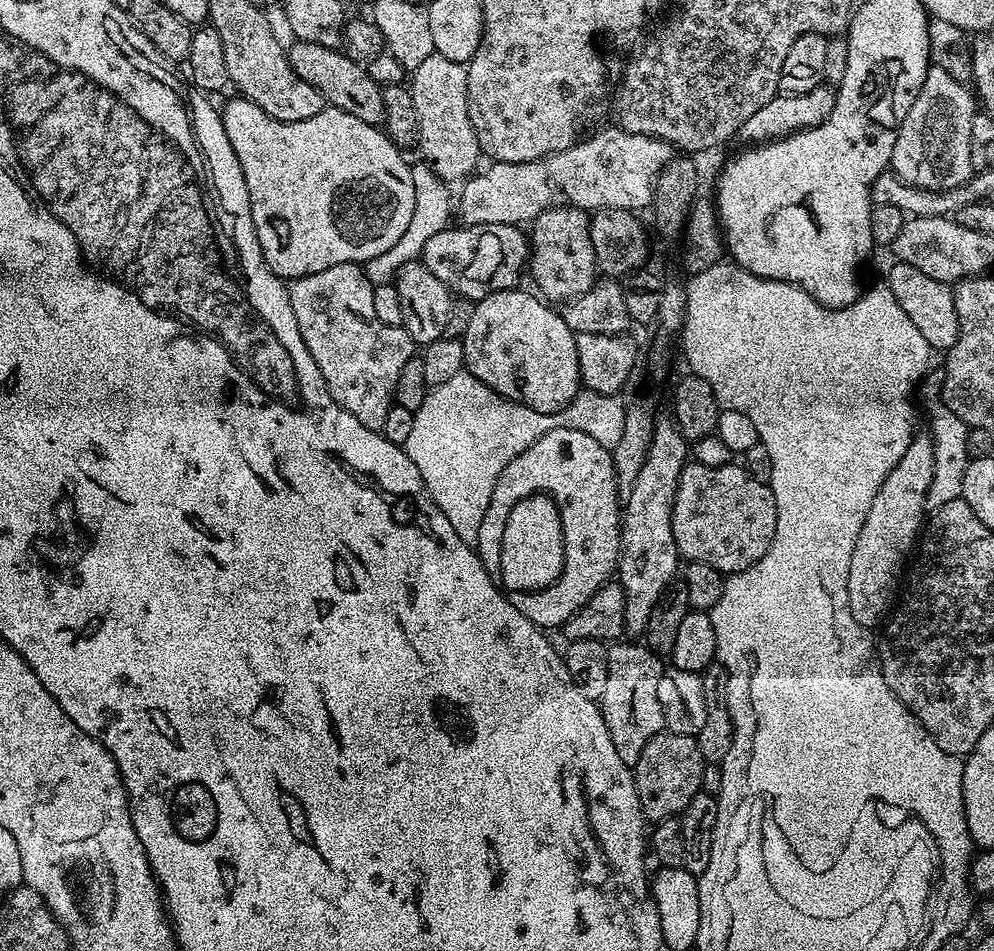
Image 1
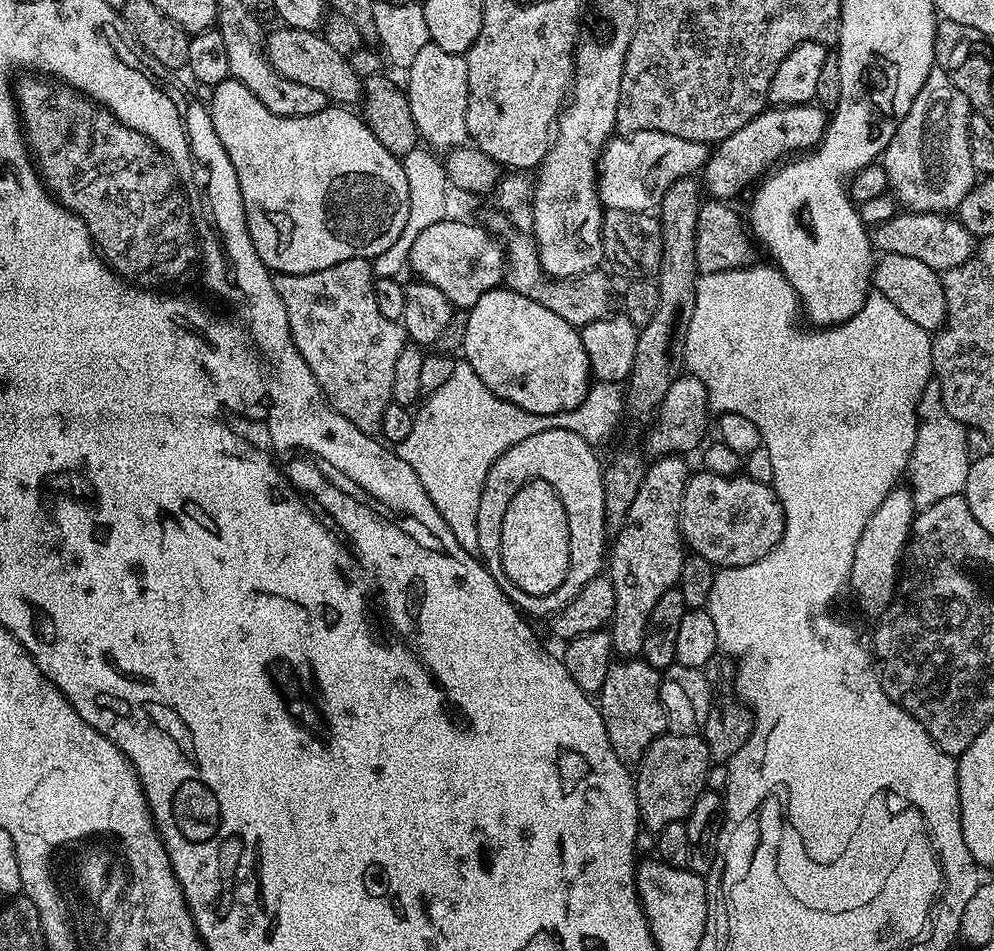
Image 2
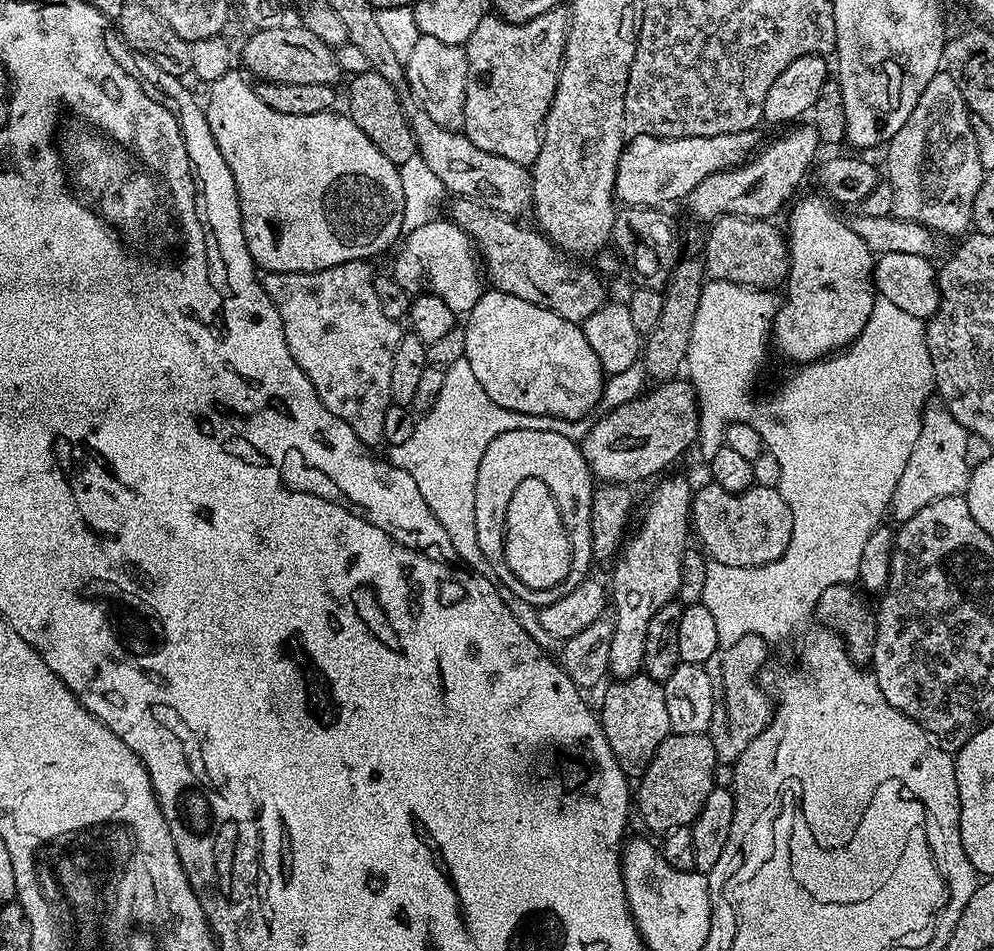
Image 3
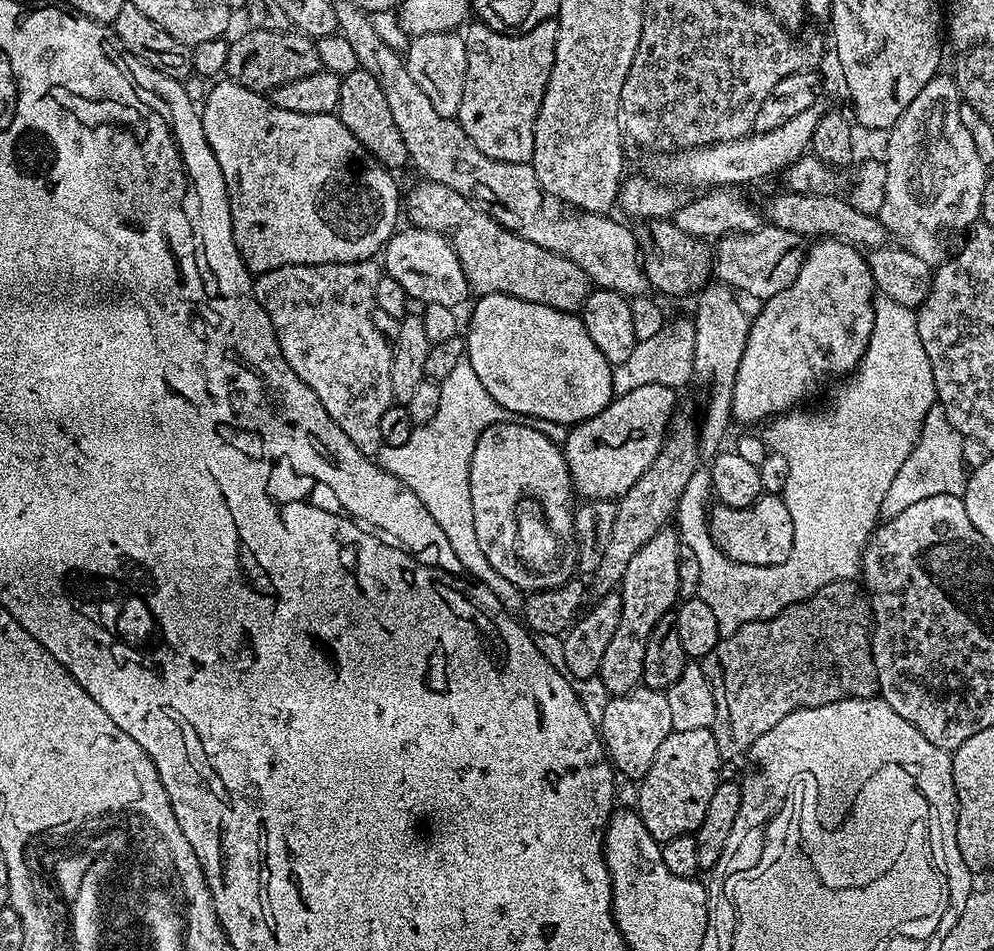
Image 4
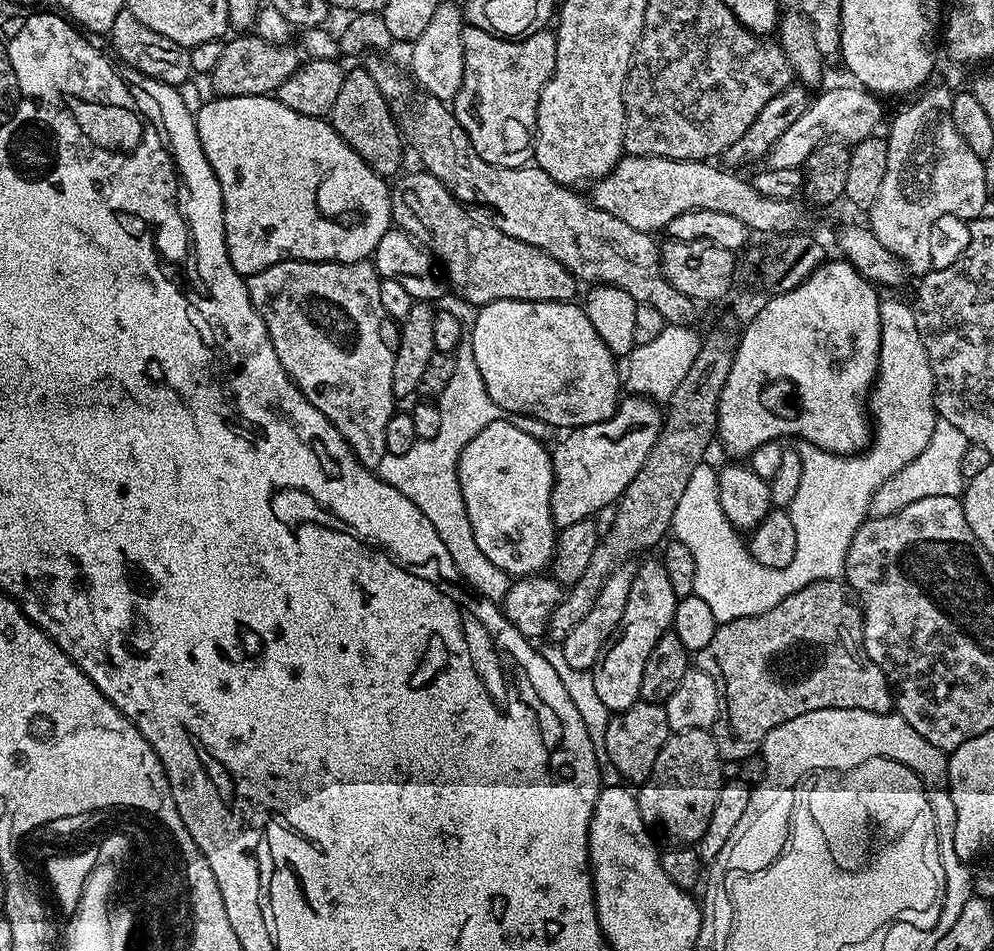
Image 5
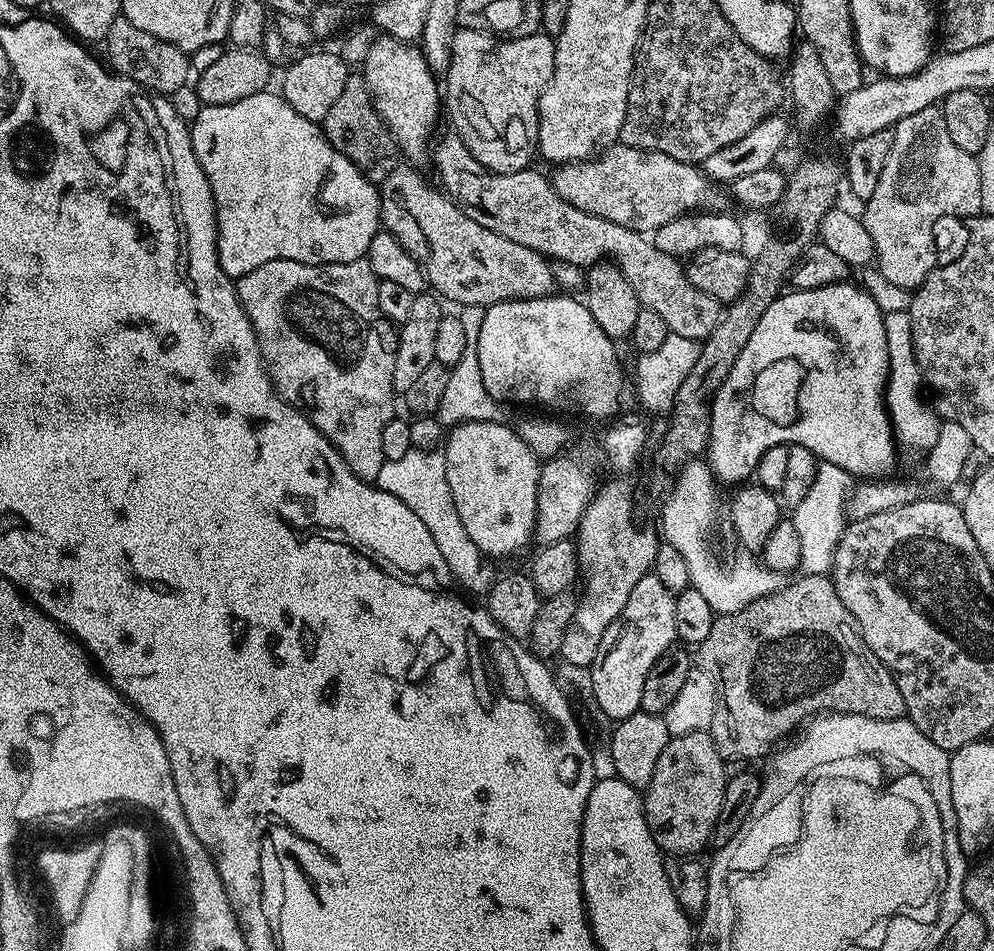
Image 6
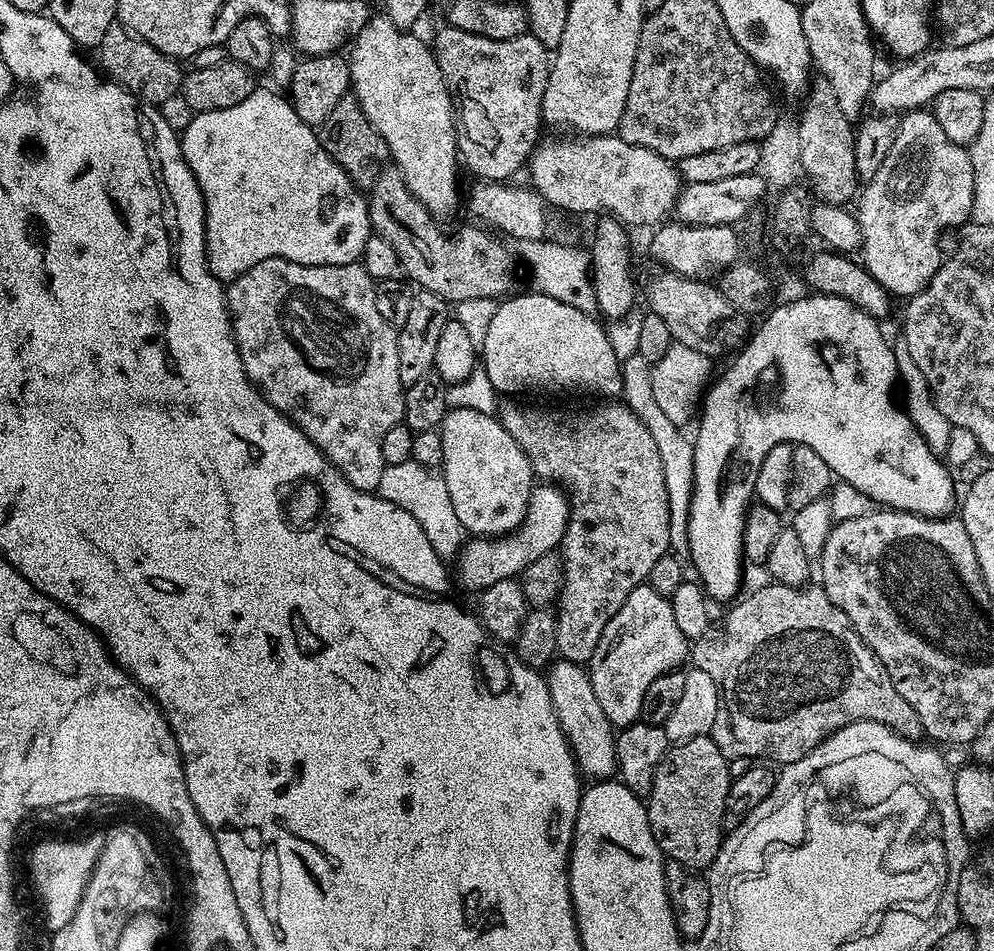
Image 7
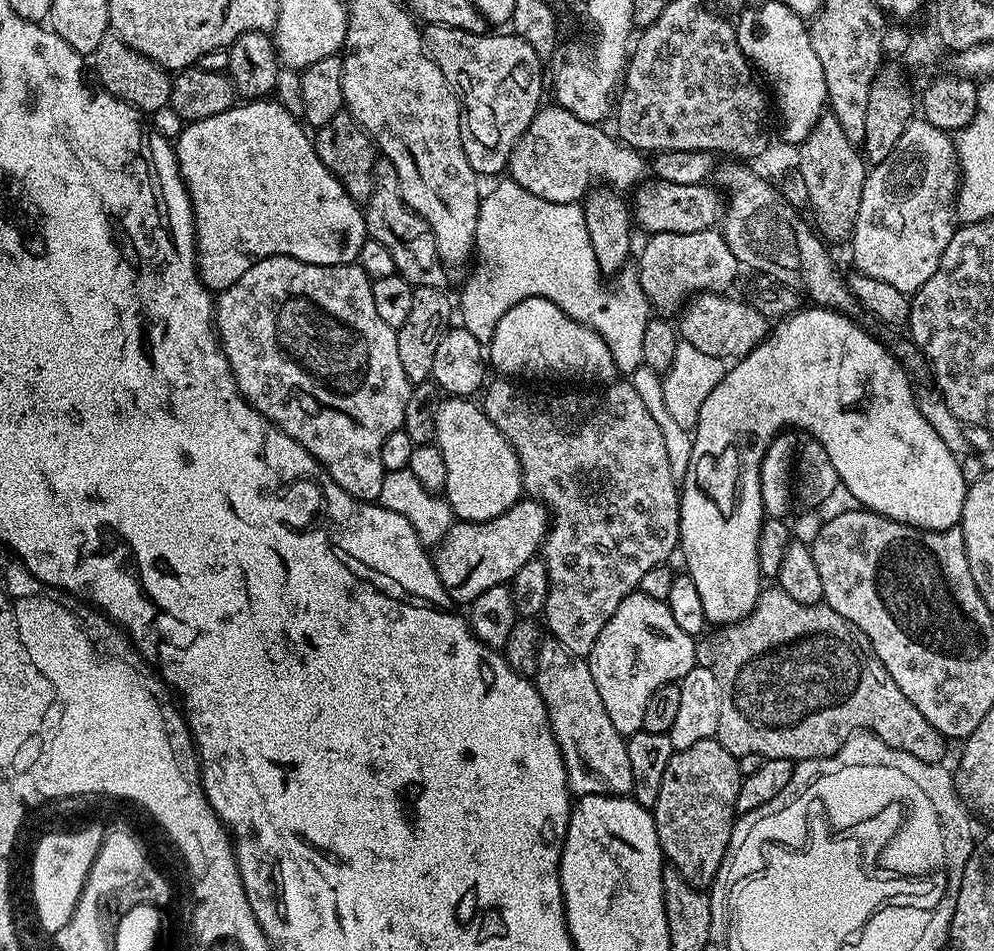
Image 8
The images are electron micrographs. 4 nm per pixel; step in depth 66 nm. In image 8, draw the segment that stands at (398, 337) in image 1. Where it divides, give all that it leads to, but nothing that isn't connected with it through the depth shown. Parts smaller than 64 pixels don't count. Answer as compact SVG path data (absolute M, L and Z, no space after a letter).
M293 256L262 258L262 262L254 262L254 266L250 266L250 270L246 270L246 274L238 278L238 282L234 282L234 286L219 293L214 304L214 319L220 348L230 362L236 389L244 395L245 400L253 404L269 422L279 426L287 436L294 438L294 442L303 446L323 466L324 471L330 474L330 478L338 482L342 490L346 490L346 494L359 500L379 501L385 474L382 466L382 442L386 442L386 434L394 434L403 429L406 402L410 402L414 385L406 378L406 370L402 370L402 361L398 358L397 329L382 322L382 317L374 306L372 281L360 268L359 263L318 266L295 260Z

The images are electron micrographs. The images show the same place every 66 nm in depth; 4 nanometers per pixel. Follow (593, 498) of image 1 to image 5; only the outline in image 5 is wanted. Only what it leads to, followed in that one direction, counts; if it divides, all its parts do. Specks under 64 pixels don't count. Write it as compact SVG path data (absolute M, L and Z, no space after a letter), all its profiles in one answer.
M501 418L490 422L490 426L478 430L478 434L474 434L474 438L470 438L470 442L462 450L458 462L458 482L462 486L462 502L466 502L466 514L470 518L470 526L474 529L474 538L478 542L478 550L482 550L482 554L486 554L486 558L490 558L490 562L494 562L494 566L498 566L503 572L507 572L509 577L519 578L521 576L531 576L549 567L556 547L558 526L552 520L552 507L550 506L550 498L552 497L552 457L549 449L541 441L535 440L528 432L527 427L520 425L519 428L518 425L511 424L508 420L511 419Z

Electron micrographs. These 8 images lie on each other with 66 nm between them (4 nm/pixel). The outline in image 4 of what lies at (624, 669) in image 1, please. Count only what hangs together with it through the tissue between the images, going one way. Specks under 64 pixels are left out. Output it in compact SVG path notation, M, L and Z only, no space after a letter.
M637 686L620 696L612 696L606 714L598 721L598 731L613 769L631 780L643 780L658 755L658 746L662 746L672 732L667 691Z

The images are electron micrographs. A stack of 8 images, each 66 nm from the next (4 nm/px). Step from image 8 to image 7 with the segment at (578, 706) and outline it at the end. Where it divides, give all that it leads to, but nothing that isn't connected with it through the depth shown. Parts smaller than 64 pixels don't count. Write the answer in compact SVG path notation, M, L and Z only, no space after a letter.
M557 659L547 669L546 679L552 699L552 709L558 718L560 729L564 732L564 737L572 748L581 777L592 782L613 779L618 772L616 767L617 733L606 718L606 714L602 714L602 705L598 703L598 698L594 695L594 686L588 677L587 667L569 660Z

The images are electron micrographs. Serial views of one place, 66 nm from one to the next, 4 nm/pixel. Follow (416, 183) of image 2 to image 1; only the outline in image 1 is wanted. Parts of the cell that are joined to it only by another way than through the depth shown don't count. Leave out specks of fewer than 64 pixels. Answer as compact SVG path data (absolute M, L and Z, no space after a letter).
M418 162L411 167L411 177L414 183L414 211L406 231L398 242L394 244L385 254L378 258L365 261L364 269L367 280L373 287L391 284L396 279L397 270L401 269L406 262L419 259L423 255L426 242L446 227L449 227L450 210L454 208L454 200L450 198L449 185L433 174L433 170L427 164Z

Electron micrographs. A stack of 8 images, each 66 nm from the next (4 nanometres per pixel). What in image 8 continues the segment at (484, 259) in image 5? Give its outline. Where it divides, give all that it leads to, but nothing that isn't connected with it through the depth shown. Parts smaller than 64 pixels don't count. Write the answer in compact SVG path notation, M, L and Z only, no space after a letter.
M377 159L374 191L371 200L363 209L363 214L367 235L382 242L382 246L390 250L390 258L394 258L394 266L399 275L408 279L413 286L438 289L445 287L448 276L444 273L446 268L436 249L436 236L417 212L404 207L404 202L400 199L396 171L389 160Z

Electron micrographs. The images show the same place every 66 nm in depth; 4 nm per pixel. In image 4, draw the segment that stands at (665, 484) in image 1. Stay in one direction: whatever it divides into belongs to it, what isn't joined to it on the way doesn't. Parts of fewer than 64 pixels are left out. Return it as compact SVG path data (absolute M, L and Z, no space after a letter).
M665 526L661 532L654 534L646 546L630 558L630 566L626 566L626 574L620 580L618 595L622 602L622 618L618 618L618 630L614 630L614 638L610 638L610 646L606 646L606 654L602 658L599 670L602 686L612 696L620 696L631 688L637 687L643 678L643 659L646 644L651 631L662 617L677 607L680 591L678 590L678 554L681 541L671 527Z

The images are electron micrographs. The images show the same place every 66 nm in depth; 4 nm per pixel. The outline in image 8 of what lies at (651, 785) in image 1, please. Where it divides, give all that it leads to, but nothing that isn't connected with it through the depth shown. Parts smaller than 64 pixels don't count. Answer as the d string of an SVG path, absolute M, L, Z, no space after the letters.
M714 738L694 742L694 746L677 748L673 751L670 762L666 762L666 771L662 773L662 786L658 790L658 802L650 811L656 823L658 842L664 852L665 861L678 869L686 882L698 889L711 889L722 866L722 858L732 837L732 825L738 816L736 799L741 779L737 757L732 756L730 750L726 750Z

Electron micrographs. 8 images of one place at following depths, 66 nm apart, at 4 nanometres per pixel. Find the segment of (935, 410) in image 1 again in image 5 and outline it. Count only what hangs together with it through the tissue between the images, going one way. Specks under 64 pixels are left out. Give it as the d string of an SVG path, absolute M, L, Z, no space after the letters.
M937 419L934 426L934 434L930 434L930 442L924 444L922 454L914 458L898 474L894 474L878 490L872 492L872 501L868 507L868 516L889 516L898 514L898 510L906 510L910 502L918 502L922 498L938 498L939 496L959 497L966 487L966 481L962 474L962 454L966 454L969 440L958 426L950 422Z

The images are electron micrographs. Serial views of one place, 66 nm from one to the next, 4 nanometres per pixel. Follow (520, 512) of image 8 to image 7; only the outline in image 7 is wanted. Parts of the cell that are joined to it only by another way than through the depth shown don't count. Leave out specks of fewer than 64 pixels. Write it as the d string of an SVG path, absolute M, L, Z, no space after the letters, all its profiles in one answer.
M540 482L535 485L528 499L528 509L524 520L514 531L491 538L472 538L460 550L454 561L454 580L457 585L469 588L473 594L479 594L485 588L519 577L538 558L555 553L559 549L564 531L568 525L568 497L557 485Z

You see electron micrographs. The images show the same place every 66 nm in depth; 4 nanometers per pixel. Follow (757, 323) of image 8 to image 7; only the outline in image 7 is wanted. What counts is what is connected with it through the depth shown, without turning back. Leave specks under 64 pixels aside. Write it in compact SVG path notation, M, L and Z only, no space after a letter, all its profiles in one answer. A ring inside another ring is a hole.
M667 270L657 271L646 284L646 298L649 311L658 314L670 329L670 334L675 343L706 353L708 356L717 357L724 350L737 347L744 334L744 321L741 317L732 314L733 307L719 290L717 285L708 284L702 278L686 277L680 273ZM716 314L728 314L716 323ZM742 320L742 321L741 321ZM740 340L740 341L739 341Z

